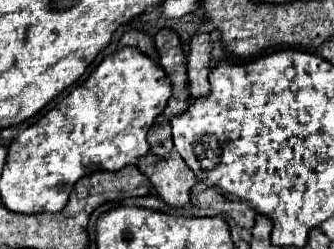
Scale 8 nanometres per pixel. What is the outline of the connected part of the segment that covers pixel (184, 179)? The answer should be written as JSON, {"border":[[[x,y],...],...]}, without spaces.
{"border":[[[172,152],[168,158],[146,154],[138,160],[138,168],[148,176],[156,194],[168,206],[182,208],[190,202],[190,190],[198,180],[180,154]]]}

